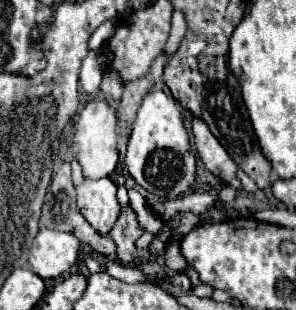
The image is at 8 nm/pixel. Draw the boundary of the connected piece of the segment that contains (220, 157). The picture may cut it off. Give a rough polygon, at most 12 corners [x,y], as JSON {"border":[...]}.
{"border":[[193,120],[197,154],[205,168],[239,190],[237,164],[211,134]]}

